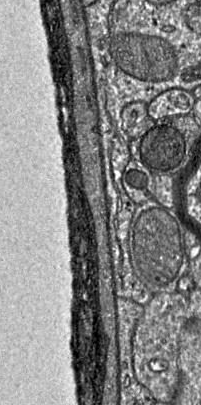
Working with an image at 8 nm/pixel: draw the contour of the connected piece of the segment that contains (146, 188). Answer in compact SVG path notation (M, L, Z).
M131 159L127 164L122 176L122 185L136 205L154 199L154 175L135 160Z

